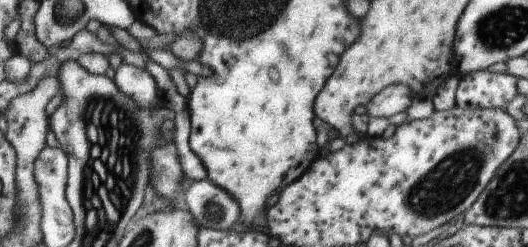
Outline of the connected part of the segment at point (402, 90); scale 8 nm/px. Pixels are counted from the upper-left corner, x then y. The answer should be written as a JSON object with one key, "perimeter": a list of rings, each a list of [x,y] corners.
{"perimeter":[[[394,84],[384,88],[365,105],[368,116],[390,118],[400,112],[406,112],[412,102],[411,91],[410,86],[404,84]]]}

